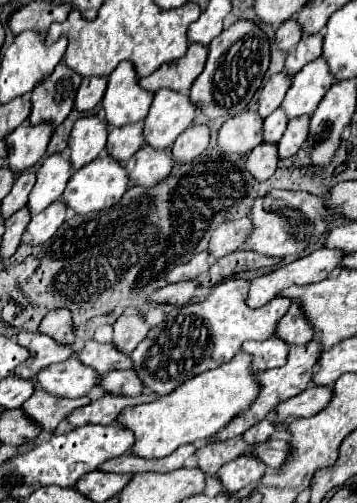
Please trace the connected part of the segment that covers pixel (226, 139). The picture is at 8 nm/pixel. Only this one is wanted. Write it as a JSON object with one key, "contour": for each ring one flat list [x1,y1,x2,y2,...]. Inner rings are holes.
{"contour":[[255,111,229,117,217,133,217,149,221,153,247,155,257,143,261,143,263,119]]}

